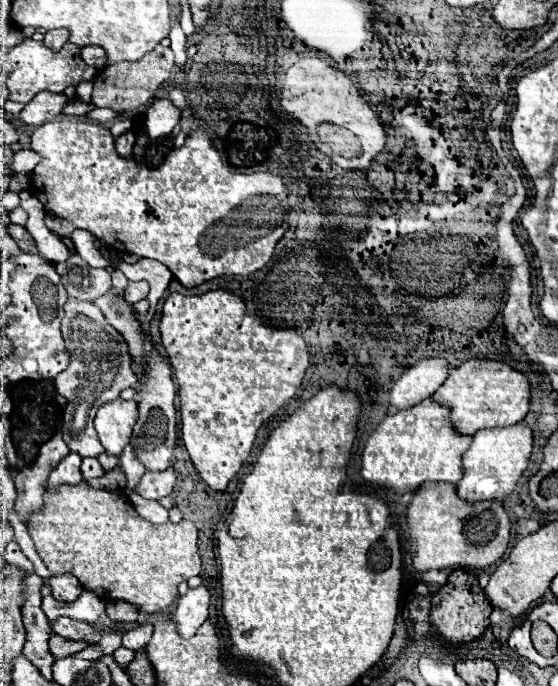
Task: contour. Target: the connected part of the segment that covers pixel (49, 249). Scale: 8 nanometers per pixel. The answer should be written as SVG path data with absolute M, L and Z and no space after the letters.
M22 191L20 193L20 199L22 199L22 207L28 211L28 221L26 221L26 229L28 233L34 237L36 245L38 245L38 251L40 255L50 261L50 263L60 263L60 261L66 261L70 257L70 251L68 247L64 245L64 241L54 235L46 225L44 225L44 205L38 201L36 195L32 195L30 191Z

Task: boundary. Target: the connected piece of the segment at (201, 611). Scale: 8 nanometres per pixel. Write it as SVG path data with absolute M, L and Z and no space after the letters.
M204 585L188 589L188 593L178 599L176 611L172 615L172 619L178 625L178 633L190 639L196 633L196 629L208 619L210 615L208 609L210 609L210 591Z

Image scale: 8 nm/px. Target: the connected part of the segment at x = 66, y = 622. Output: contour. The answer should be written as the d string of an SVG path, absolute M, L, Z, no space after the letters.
M58 617L56 621L50 623L52 631L56 635L62 635L66 639L88 639L90 645L96 645L100 639L102 639L102 631L96 631L92 625L88 623L82 623L82 621L74 621L70 617Z

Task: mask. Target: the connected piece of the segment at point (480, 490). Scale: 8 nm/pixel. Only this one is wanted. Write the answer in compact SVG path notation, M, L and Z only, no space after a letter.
M524 423L478 431L472 437L470 449L464 453L464 477L458 483L458 497L470 503L490 499L502 501L504 497L508 497L528 467L532 445L532 429Z

